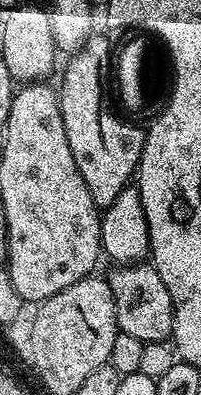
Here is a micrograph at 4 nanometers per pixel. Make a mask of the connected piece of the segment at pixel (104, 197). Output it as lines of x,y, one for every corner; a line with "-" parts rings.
94,34
68,60
69,65
59,87
63,126
67,130
67,142
75,158
75,166
79,166
83,182
87,182
87,194
91,194
97,209
104,210
119,198
124,188
130,187
136,177
145,145
145,132
128,124
117,113
115,48
113,52
112,46
100,34

